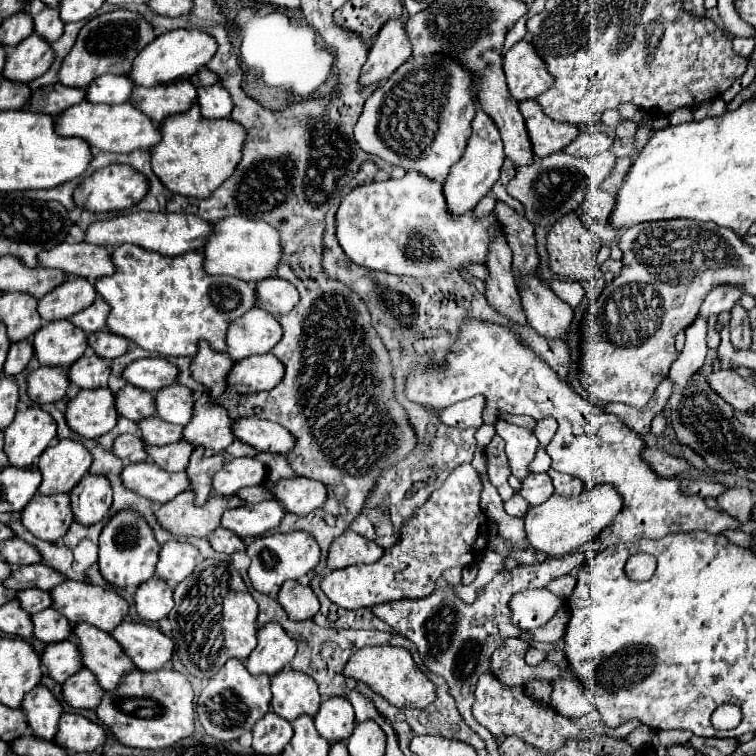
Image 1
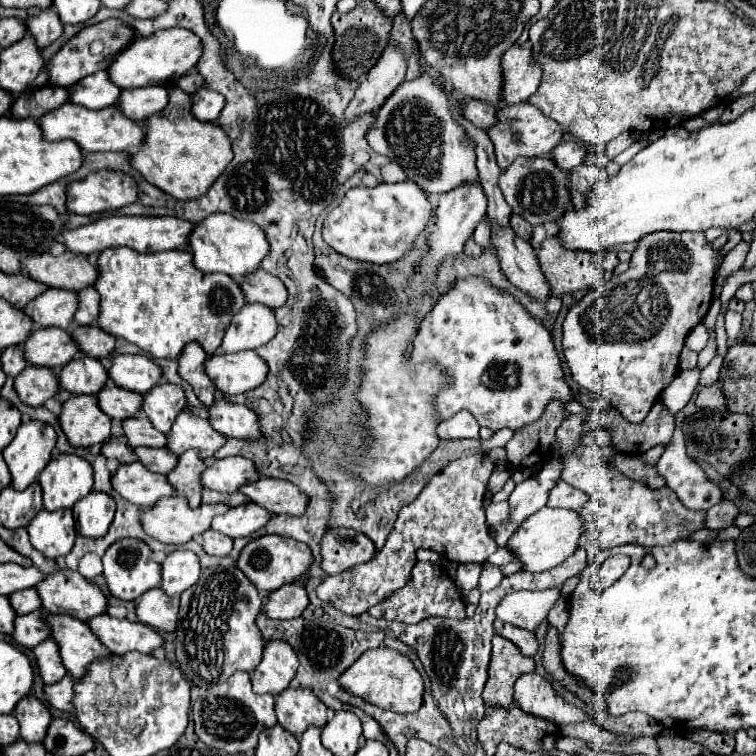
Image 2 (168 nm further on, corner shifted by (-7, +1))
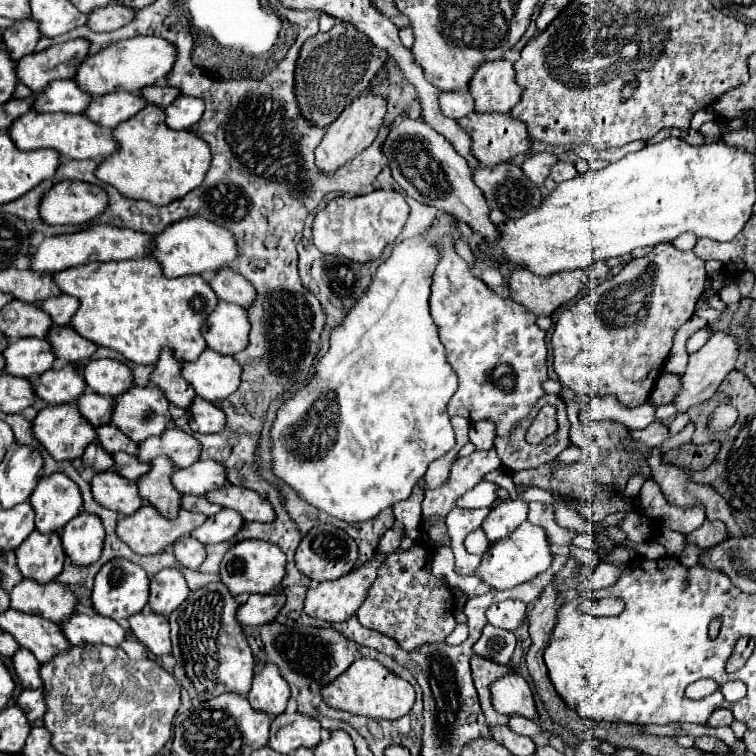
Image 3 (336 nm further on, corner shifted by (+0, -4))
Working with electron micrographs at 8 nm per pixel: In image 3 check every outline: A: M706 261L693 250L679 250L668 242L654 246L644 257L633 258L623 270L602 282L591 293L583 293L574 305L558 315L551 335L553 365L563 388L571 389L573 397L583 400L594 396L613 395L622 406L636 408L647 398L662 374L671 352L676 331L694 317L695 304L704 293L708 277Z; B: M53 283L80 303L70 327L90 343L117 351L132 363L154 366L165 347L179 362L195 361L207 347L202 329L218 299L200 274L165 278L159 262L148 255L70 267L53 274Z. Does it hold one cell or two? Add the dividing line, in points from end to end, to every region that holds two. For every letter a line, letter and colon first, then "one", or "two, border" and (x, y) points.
A: one
B: one

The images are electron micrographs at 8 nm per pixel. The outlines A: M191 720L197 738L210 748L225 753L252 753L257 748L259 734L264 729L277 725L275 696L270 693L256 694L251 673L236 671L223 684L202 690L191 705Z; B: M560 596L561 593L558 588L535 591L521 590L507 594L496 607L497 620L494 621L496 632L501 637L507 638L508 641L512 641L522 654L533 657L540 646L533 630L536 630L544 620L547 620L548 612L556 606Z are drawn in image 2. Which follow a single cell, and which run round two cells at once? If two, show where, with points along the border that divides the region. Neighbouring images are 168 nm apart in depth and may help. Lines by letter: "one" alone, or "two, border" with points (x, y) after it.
A: one
B: two, border (497, 619), (499, 618), (512, 625), (524, 627), (532, 631)

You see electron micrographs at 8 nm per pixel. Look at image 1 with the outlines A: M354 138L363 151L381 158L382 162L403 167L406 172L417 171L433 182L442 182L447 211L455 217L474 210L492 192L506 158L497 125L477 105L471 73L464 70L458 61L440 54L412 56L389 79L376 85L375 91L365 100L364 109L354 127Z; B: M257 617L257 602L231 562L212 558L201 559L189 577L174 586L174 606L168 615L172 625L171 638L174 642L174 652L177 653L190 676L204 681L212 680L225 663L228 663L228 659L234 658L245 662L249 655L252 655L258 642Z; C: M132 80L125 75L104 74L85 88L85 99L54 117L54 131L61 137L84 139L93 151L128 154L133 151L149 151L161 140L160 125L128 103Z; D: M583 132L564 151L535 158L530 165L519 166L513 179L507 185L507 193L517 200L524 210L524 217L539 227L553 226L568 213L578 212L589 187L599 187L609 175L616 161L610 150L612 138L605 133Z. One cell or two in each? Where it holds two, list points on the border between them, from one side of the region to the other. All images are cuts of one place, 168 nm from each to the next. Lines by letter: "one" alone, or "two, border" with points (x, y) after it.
A: two, border (477, 105), (471, 122), (471, 133), (464, 151), (450, 167), (443, 182)
B: one
C: two, border (84, 101), (88, 100), (90, 102), (106, 104), (127, 102)
D: two, border (609, 150), (604, 150), (591, 157), (573, 157), (563, 152)

